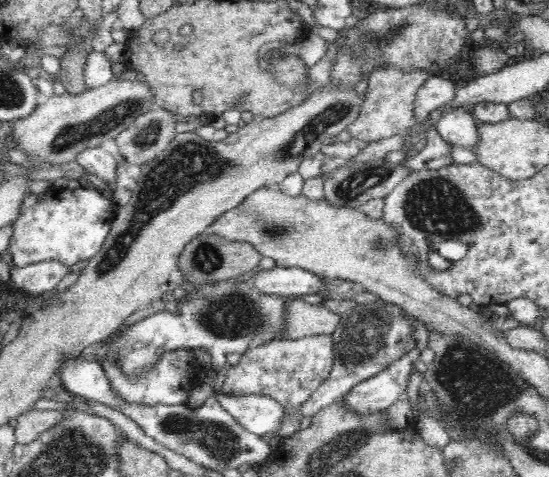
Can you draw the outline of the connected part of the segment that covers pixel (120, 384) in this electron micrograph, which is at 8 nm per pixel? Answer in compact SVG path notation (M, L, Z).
M169 350L163 353L157 365L154 365L149 373L144 373L141 377L126 377L115 361L105 361L101 365L114 393L128 405L190 404L189 391L203 381L203 375L208 371L202 364L195 363L192 350Z

